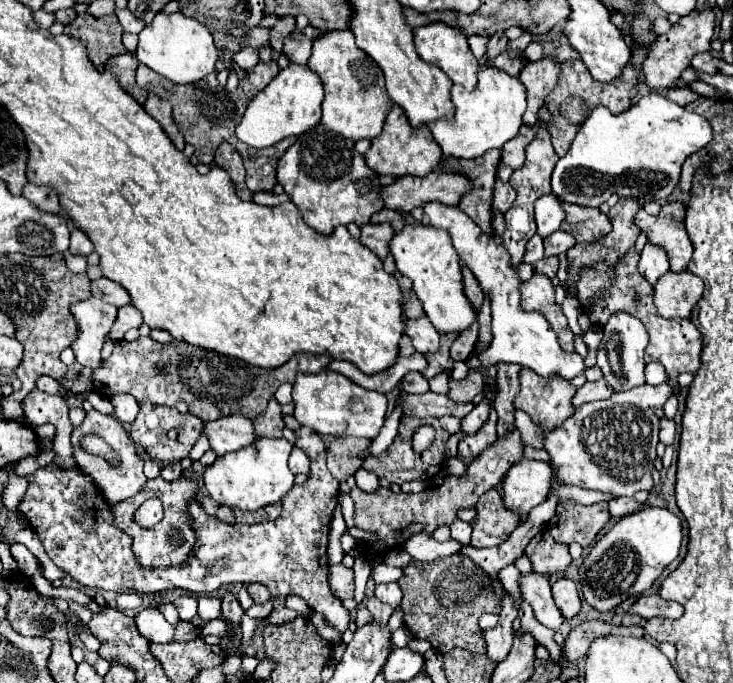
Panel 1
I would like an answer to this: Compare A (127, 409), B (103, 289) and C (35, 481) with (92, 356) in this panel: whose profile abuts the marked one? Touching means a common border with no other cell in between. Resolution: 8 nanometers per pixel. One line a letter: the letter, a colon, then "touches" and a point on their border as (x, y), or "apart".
A: apart
B: touches (105, 301)
C: apart

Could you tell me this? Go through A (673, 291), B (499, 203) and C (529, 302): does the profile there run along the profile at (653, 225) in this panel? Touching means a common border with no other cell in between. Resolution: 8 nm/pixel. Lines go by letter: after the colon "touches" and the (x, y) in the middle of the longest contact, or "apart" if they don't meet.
A: touches (678, 272)
B: apart
C: apart

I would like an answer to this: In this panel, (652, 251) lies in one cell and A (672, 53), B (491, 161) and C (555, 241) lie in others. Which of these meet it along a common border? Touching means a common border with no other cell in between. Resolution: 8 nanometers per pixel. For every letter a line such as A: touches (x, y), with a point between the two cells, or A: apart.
A: apart
B: apart
C: apart

